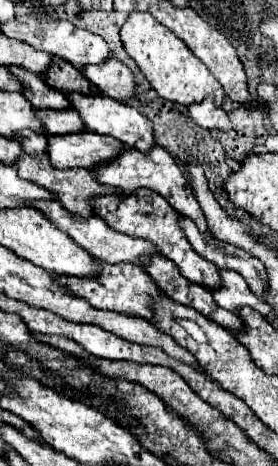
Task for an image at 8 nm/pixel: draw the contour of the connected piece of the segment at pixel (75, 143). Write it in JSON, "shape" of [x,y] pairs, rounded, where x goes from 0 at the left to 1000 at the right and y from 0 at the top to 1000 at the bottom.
{"shape":[[[335,281],[176,290],[169,328],[176,345],[205,363],[335,363],[356,350],[385,350],[442,320],[442,311],[406,298]]]}

